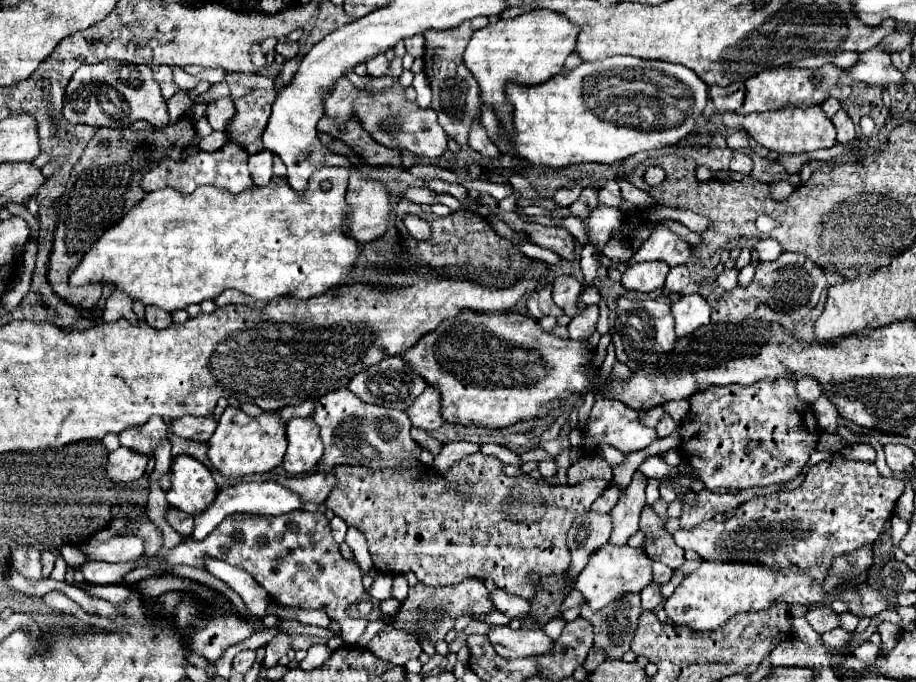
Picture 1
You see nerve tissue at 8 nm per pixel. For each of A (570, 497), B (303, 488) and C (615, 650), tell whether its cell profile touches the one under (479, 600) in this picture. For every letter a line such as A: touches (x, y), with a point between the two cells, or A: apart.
A: touches (450, 585)
B: apart
C: apart

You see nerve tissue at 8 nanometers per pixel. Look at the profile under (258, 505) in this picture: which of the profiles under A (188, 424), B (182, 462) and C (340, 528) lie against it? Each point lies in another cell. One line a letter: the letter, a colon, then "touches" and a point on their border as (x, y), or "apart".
A: apart
B: touches (208, 503)
C: apart

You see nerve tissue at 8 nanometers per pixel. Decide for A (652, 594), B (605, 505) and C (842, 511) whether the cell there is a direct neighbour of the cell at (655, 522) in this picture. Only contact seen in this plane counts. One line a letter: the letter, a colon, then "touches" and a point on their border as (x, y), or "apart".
A: apart
B: apart
C: touches (676, 543)

